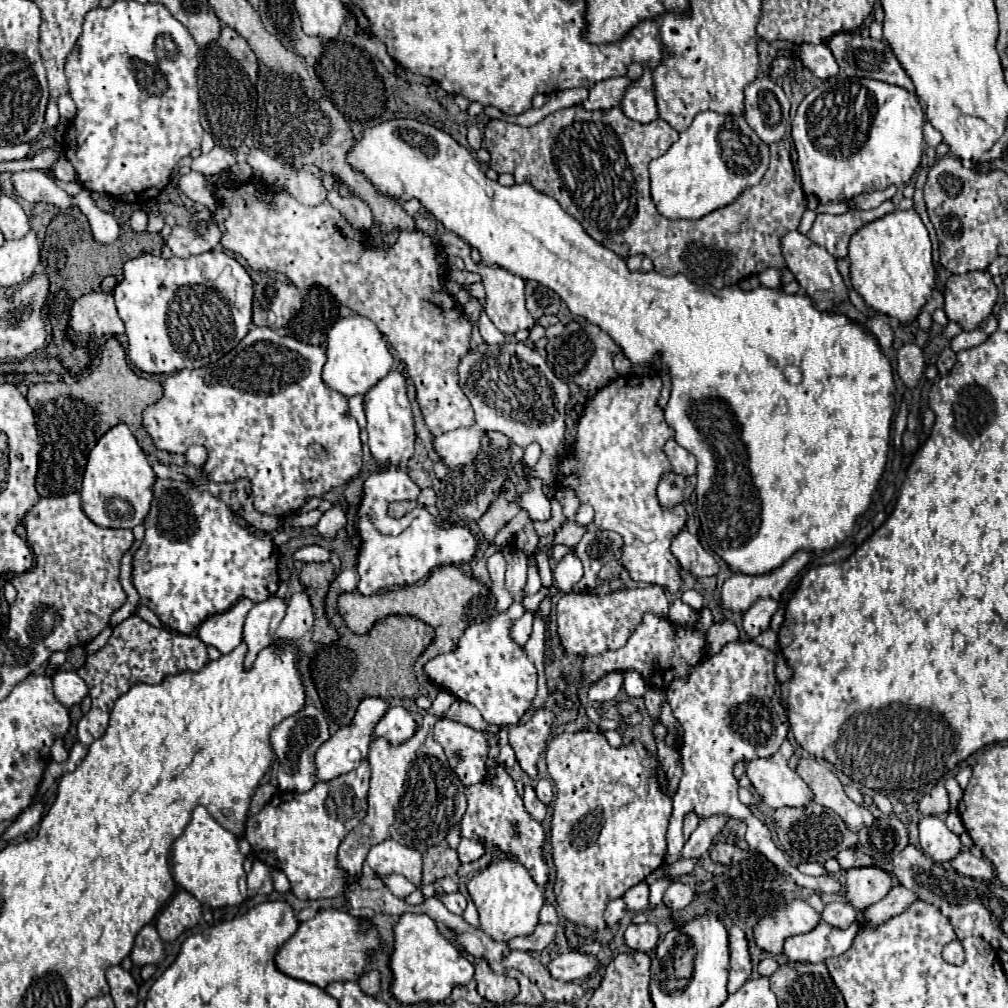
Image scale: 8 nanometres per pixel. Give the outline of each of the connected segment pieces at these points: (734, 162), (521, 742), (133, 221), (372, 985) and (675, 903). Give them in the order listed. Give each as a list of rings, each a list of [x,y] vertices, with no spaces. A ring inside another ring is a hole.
[[[706,110],[696,114],[692,126],[680,132],[678,142],[674,142],[666,154],[650,162],[652,200],[658,212],[670,220],[682,220],[682,218],[698,220],[718,208],[736,202],[736,198],[742,194],[744,188],[756,186],[764,178],[768,166],[770,166],[770,148],[748,126],[744,114],[736,116],[736,114],[718,114]]]
[[[542,708],[526,724],[504,726],[508,730],[510,746],[516,752],[518,764],[528,776],[536,776],[536,760],[550,738],[552,720],[554,720],[554,714]]]
[[[142,210],[132,212],[132,216],[130,216],[130,226],[132,226],[134,232],[144,232],[144,230],[146,230],[146,224],[148,224],[148,218],[146,218],[146,214],[144,214]]]
[[[370,968],[370,970],[358,980],[358,984],[360,984],[360,988],[362,988],[366,994],[376,996],[376,994],[380,992],[380,972],[374,970],[374,968]]]
[[[676,880],[664,892],[664,904],[672,910],[680,910],[680,908],[686,908],[692,902],[692,896],[694,896],[694,890],[688,884]]]

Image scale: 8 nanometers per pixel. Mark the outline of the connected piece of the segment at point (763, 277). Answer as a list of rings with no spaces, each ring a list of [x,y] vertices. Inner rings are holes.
[[[768,268],[758,274],[758,280],[760,280],[760,284],[764,284],[768,288],[780,288],[780,270]]]

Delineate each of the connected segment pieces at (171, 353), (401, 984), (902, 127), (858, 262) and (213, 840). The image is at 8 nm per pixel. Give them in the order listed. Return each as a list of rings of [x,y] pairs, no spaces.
[[[212,250],[190,258],[170,260],[140,254],[124,264],[124,280],[114,288],[120,318],[126,324],[128,356],[146,374],[172,374],[184,368],[202,368],[228,354],[252,328],[252,278],[232,256]]]
[[[402,914],[394,926],[394,952],[390,958],[394,974],[392,994],[402,1004],[442,1002],[456,986],[466,986],[474,978],[472,962],[438,932],[436,922],[426,914]]]
[[[834,76],[818,84],[798,106],[792,122],[792,140],[798,154],[800,180],[804,176],[804,192],[826,202],[848,202],[862,192],[884,190],[890,184],[908,184],[924,152],[924,108],[916,94],[870,78]]]
[[[896,210],[856,230],[848,244],[850,282],[876,312],[886,312],[902,324],[914,320],[934,288],[932,246],[916,210]]]
[[[198,806],[184,834],[172,844],[170,870],[174,880],[206,906],[212,908],[238,906],[248,897],[247,873],[244,872],[242,864],[244,856],[238,850],[236,836],[222,828],[206,812],[204,806]]]

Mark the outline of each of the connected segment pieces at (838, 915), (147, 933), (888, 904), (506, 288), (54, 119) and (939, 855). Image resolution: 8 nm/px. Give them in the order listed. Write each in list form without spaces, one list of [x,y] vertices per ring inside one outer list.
[[[830,902],[830,904],[826,904],[826,908],[822,912],[822,920],[836,928],[848,928],[854,922],[854,918],[856,918],[856,912],[850,904]]]
[[[146,924],[138,934],[130,958],[136,966],[160,964],[164,960],[164,942],[152,924]]]
[[[896,884],[896,886],[892,886],[892,890],[886,894],[886,898],[882,898],[880,902],[872,904],[870,908],[866,908],[860,926],[862,926],[862,924],[882,924],[882,922],[888,920],[890,916],[896,916],[896,914],[904,912],[914,900],[916,900],[914,892],[910,892],[908,888],[902,888],[900,884]]]
[[[480,266],[478,274],[486,288],[486,314],[506,336],[532,328],[536,320],[524,306],[524,280],[498,266]]]
[[[50,98],[48,102],[48,108],[46,108],[46,128],[56,128],[58,124],[58,106],[56,106],[56,100]]]
[[[924,816],[918,824],[920,848],[938,864],[946,864],[960,852],[960,838],[948,830],[942,818]]]

